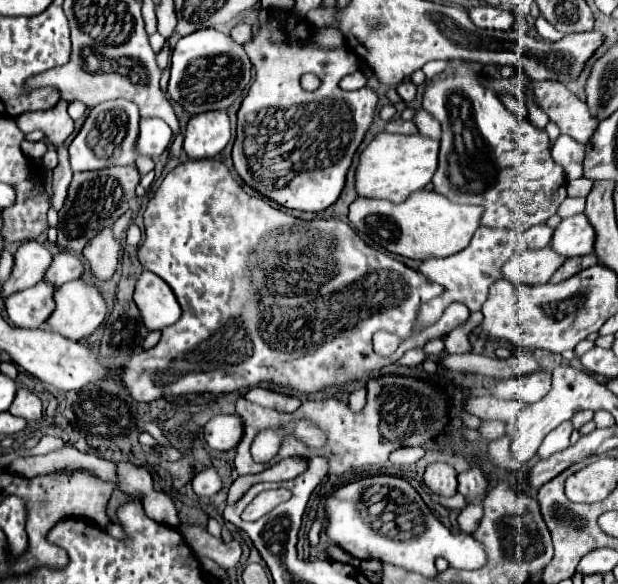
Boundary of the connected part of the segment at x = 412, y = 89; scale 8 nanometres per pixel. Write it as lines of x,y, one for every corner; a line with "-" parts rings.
405,79
405,83
401,83
401,85
397,87
397,93
399,93
399,97
401,97
405,103
409,103
409,101
413,101
413,99
415,99
417,87
413,85
413,81
411,81
411,79

